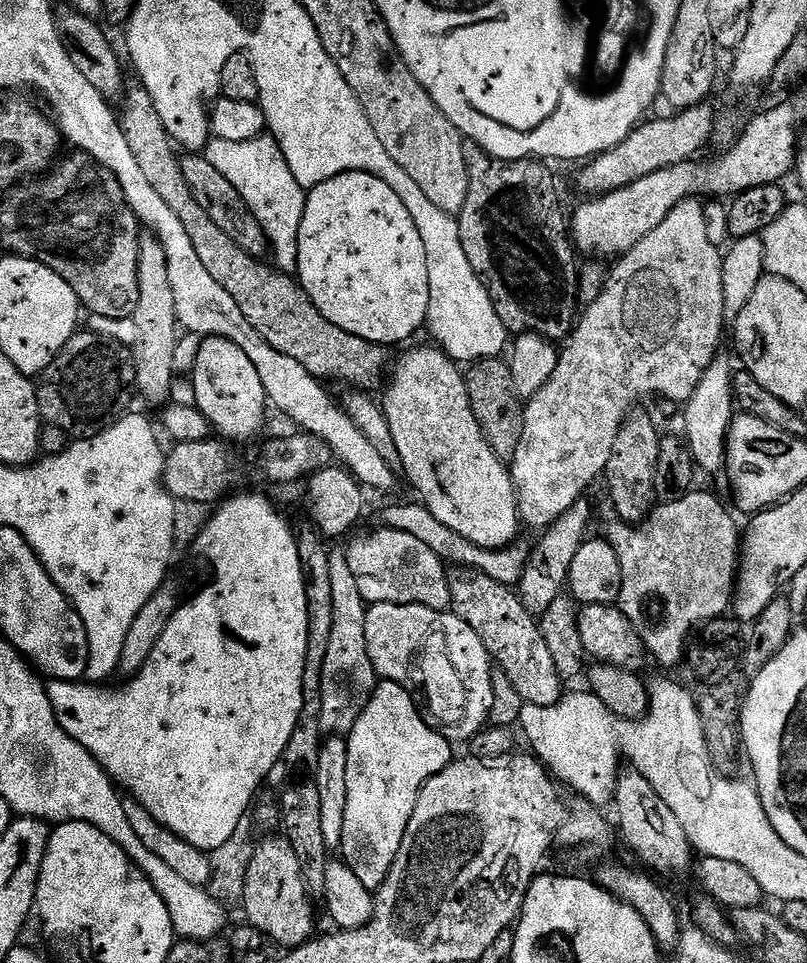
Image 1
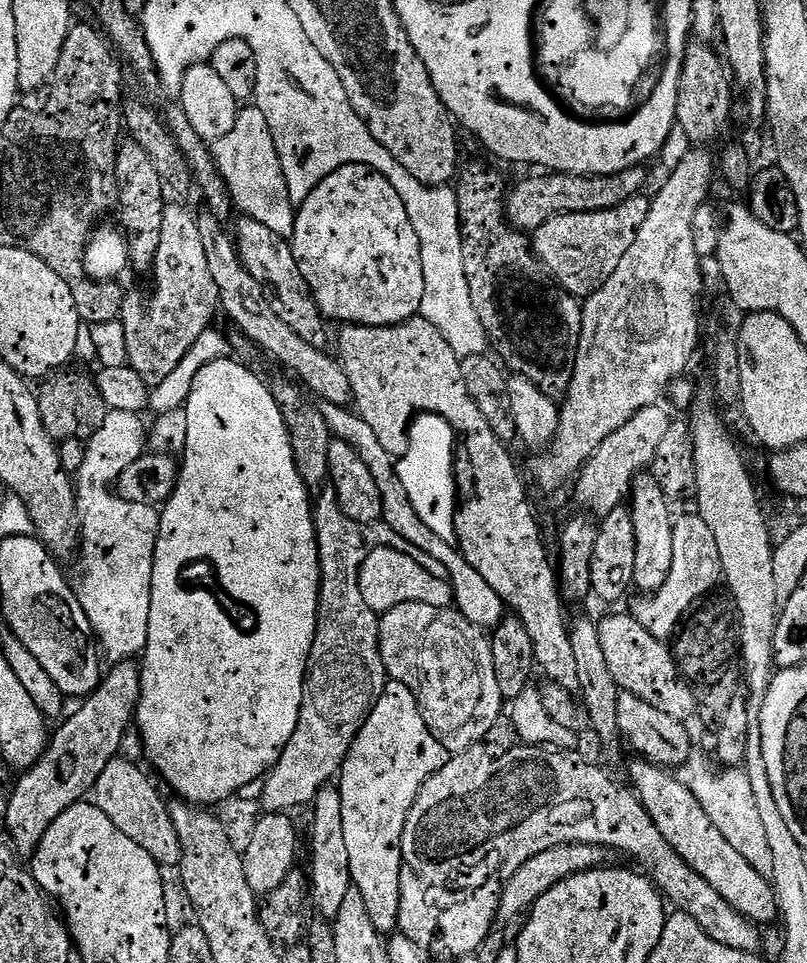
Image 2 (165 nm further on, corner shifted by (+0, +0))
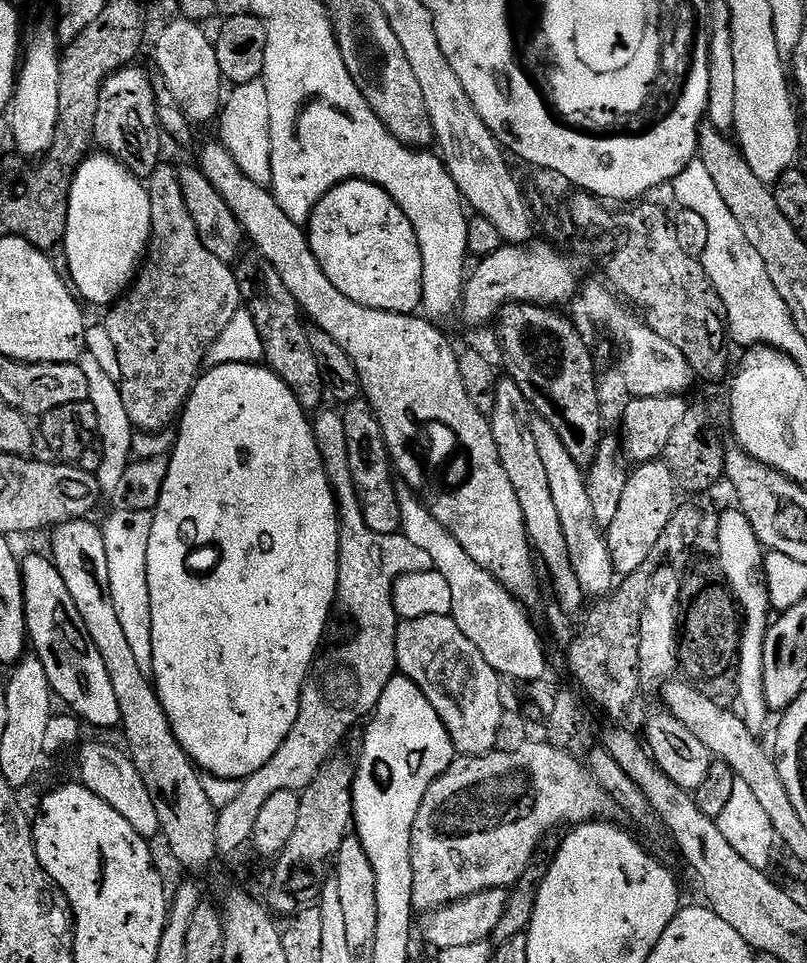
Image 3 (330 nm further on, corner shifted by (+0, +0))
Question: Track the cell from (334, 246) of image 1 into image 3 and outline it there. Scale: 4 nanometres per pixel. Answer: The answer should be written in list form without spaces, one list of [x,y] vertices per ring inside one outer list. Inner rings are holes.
[[[346,180],[343,184],[339,184],[338,187],[332,188],[314,206],[312,217],[308,219],[306,225],[306,231],[310,242],[310,250],[314,254],[314,258],[318,258],[318,266],[322,266],[322,270],[326,270],[326,278],[330,278],[332,285],[338,290],[342,290],[342,294],[346,294],[346,298],[350,298],[350,302],[358,302],[358,306],[366,306],[370,310],[397,312],[403,316],[415,313],[421,307],[422,250],[418,246],[414,226],[410,226],[410,218],[406,218],[406,214],[398,206],[396,199],[386,190],[379,188],[377,184],[371,184],[369,180]]]

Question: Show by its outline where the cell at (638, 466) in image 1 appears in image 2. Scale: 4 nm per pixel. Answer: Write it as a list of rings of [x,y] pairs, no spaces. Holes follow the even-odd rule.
[[[645,470],[637,476],[632,484],[630,511],[634,522],[634,542],[636,557],[634,558],[633,585],[644,594],[662,590],[666,578],[670,578],[670,566],[674,566],[674,526],[676,520],[670,509],[670,501],[656,481],[651,471]]]

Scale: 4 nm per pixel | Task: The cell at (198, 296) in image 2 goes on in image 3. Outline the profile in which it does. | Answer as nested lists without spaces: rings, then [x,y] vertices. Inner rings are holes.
[[[161,162],[154,170],[154,174],[147,177],[146,187],[150,194],[152,237],[148,239],[148,250],[134,283],[125,295],[107,309],[106,327],[110,334],[110,340],[117,350],[118,363],[121,367],[121,376],[118,379],[120,393],[122,394],[122,402],[126,406],[126,414],[130,414],[133,429],[141,432],[162,432],[171,429],[177,423],[178,417],[183,413],[184,405],[188,403],[188,395],[192,392],[192,387],[196,385],[198,373],[201,371],[200,363],[202,365],[205,363],[208,348],[218,338],[218,334],[222,334],[222,330],[226,330],[230,318],[234,318],[234,314],[241,311],[242,301],[235,271],[229,265],[218,262],[218,258],[214,258],[214,254],[210,254],[210,250],[206,250],[206,246],[202,246],[202,238],[198,238],[198,229],[194,227],[194,218],[190,218],[190,210],[186,210],[186,198],[182,198],[179,171],[175,167],[172,169],[168,162]]]

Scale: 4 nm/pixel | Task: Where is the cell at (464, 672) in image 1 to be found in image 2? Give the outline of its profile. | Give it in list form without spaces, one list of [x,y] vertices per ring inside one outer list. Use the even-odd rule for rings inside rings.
[[[418,602],[394,606],[380,616],[380,653],[389,677],[402,682],[402,686],[414,694],[430,734],[442,742],[448,753],[464,752],[479,745],[490,726],[502,715],[500,707],[505,707],[506,701],[498,690],[498,678],[494,674],[492,641],[455,607],[439,608]]]

